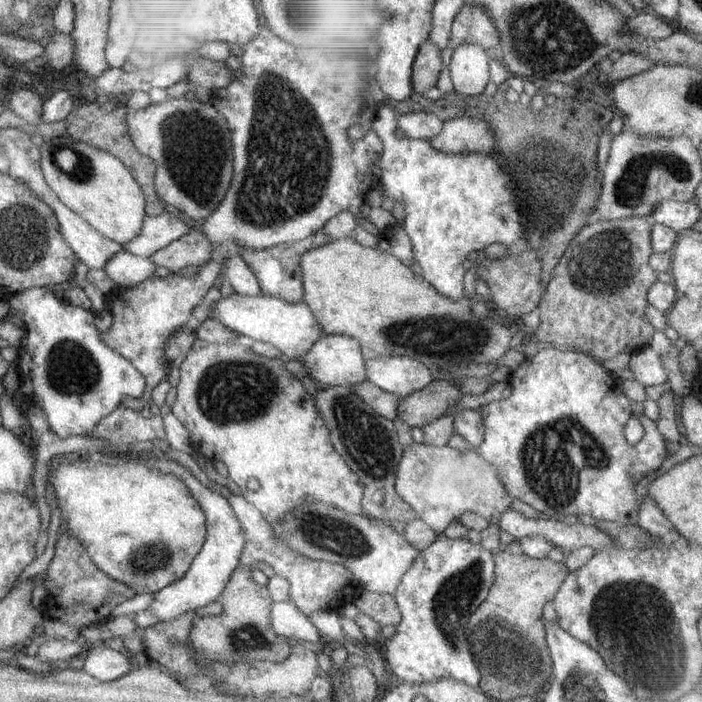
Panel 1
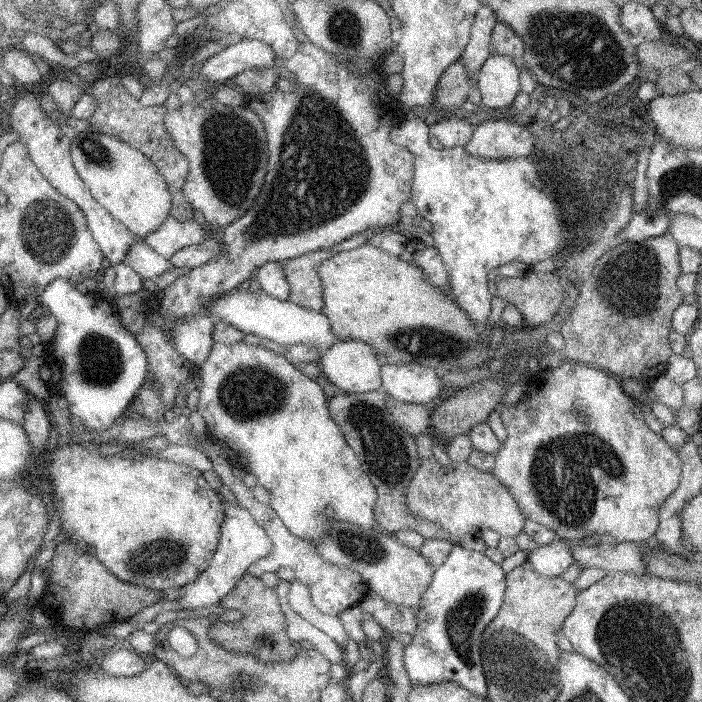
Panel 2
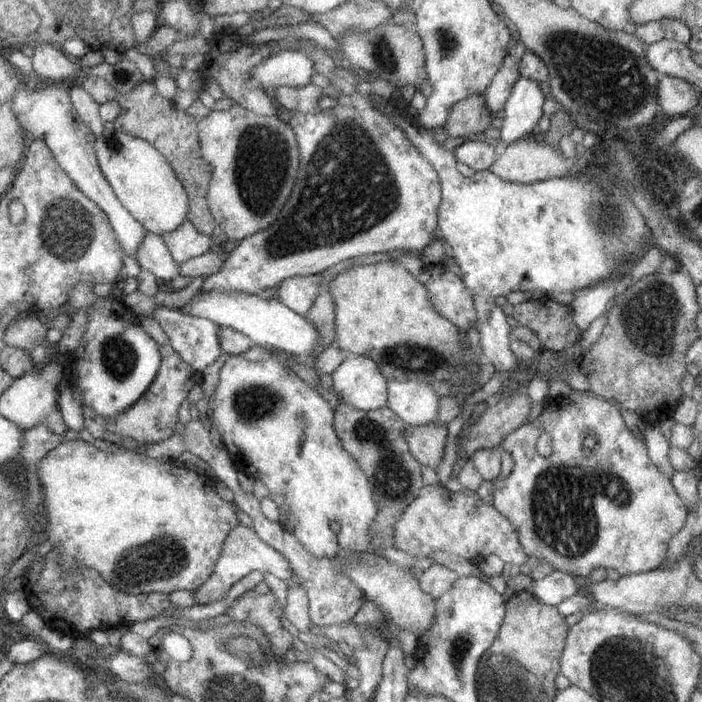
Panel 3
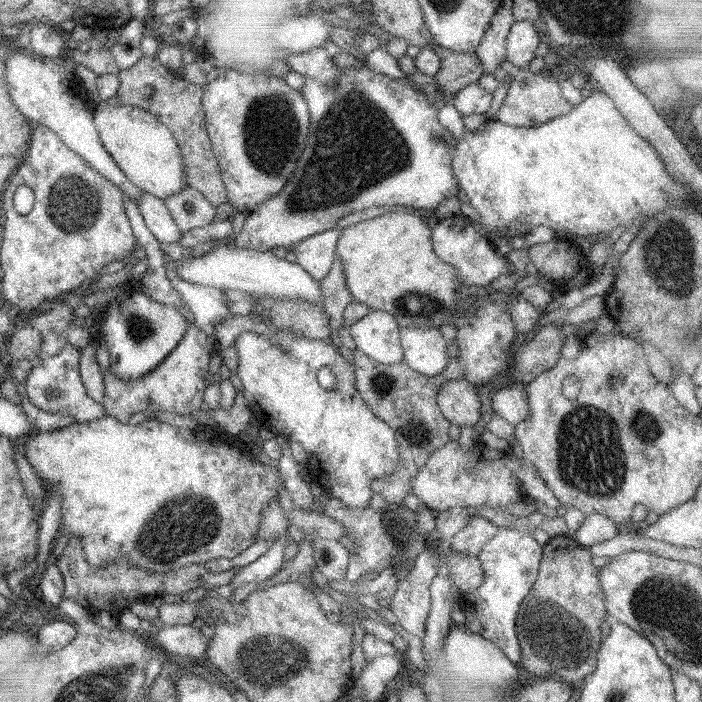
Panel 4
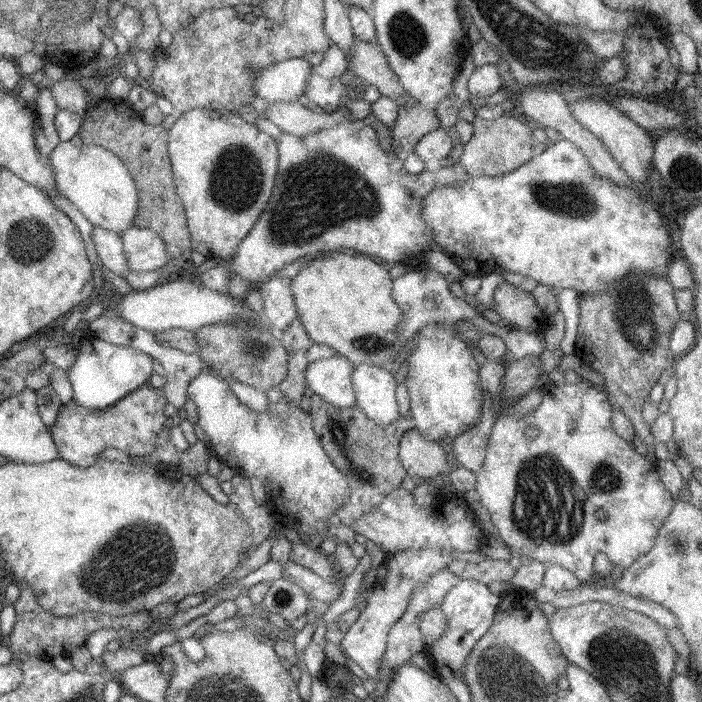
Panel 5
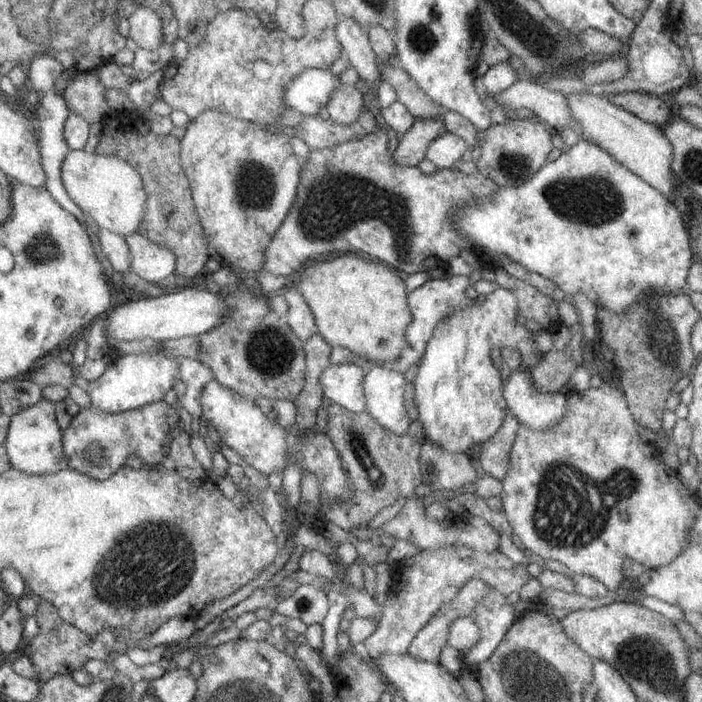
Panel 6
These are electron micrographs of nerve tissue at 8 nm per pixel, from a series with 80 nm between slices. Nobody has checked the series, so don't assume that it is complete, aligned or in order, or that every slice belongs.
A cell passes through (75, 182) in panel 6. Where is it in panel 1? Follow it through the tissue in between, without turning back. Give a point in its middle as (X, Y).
(96, 184)

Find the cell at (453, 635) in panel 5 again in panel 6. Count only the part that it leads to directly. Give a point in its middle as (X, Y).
(494, 616)

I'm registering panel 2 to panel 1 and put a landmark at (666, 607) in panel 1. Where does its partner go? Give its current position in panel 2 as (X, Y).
(675, 629)

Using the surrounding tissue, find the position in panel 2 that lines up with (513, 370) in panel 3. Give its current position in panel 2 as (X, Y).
(502, 343)

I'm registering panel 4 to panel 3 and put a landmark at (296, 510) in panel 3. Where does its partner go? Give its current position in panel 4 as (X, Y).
(323, 470)

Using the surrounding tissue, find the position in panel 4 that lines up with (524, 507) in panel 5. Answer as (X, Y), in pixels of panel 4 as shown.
(569, 460)

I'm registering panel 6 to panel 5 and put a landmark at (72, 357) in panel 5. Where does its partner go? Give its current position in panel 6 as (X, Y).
(88, 367)

